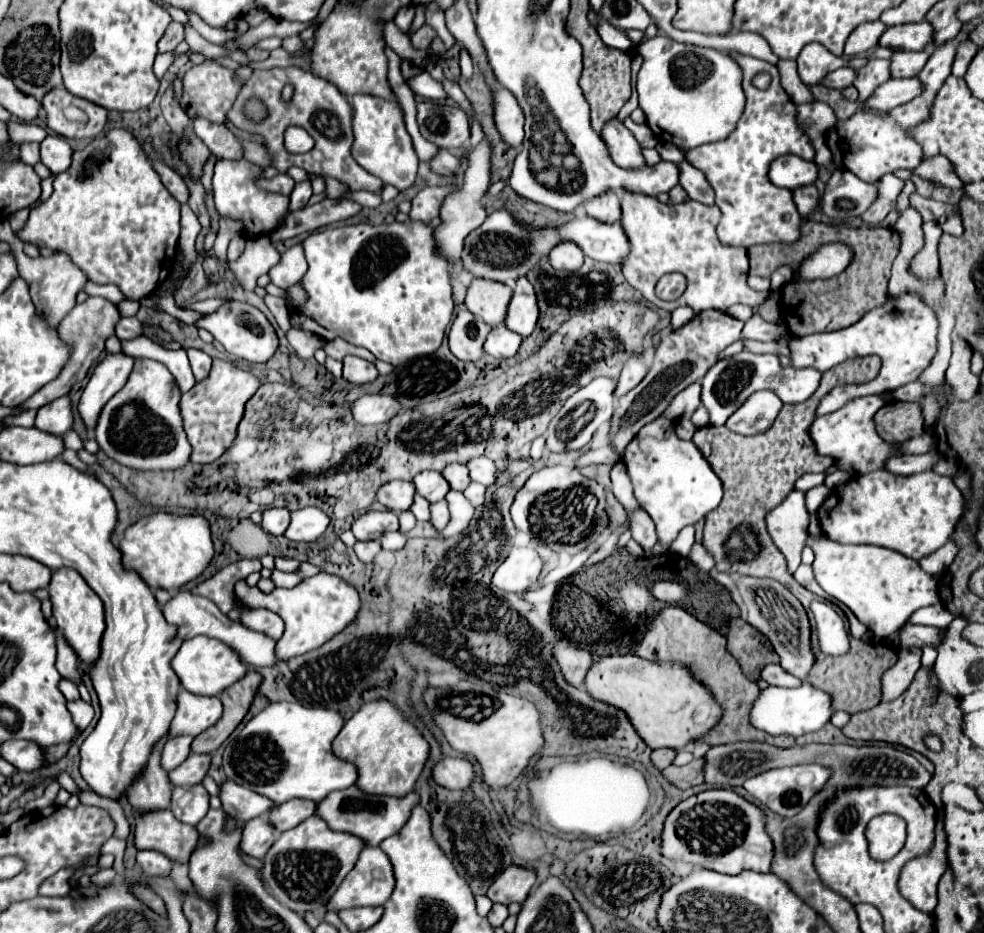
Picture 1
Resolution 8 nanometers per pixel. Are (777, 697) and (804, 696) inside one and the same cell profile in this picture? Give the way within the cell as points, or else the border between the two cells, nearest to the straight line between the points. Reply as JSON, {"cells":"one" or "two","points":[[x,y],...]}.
{"cells":"one","points":[[788,708]]}

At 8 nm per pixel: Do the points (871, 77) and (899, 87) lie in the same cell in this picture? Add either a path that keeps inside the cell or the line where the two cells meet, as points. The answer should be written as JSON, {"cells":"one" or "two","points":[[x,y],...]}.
{"cells":"two","points":[[889,111],[882,112],[881,110],[867,107],[867,103],[871,99],[872,94],[891,77]]}

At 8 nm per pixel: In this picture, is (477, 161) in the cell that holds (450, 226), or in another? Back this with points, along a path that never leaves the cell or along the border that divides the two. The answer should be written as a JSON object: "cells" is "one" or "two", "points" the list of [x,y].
{"cells":"one","points":[[469,197]]}

